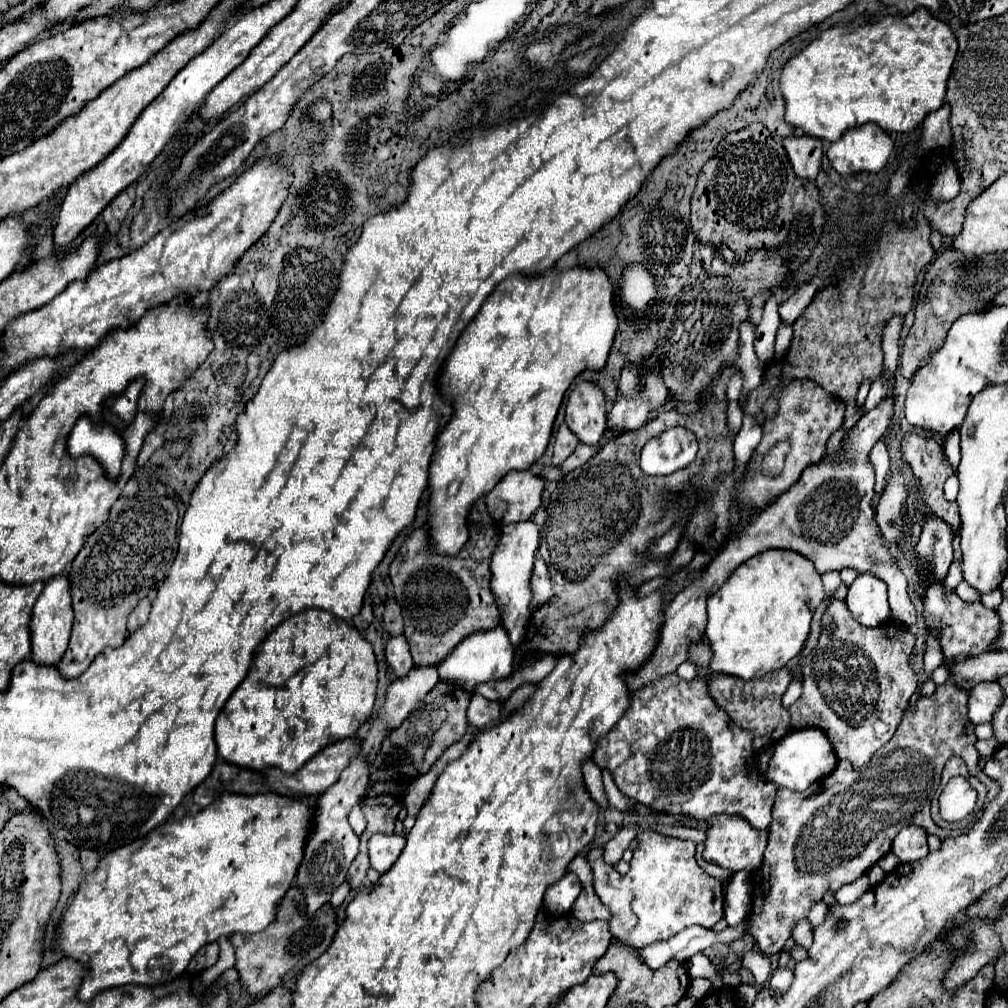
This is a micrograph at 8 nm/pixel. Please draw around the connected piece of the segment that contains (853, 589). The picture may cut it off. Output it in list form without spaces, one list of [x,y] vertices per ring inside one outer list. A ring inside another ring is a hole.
[[[859,575],[849,587],[845,603],[865,627],[879,627],[889,619],[887,585],[875,575]]]

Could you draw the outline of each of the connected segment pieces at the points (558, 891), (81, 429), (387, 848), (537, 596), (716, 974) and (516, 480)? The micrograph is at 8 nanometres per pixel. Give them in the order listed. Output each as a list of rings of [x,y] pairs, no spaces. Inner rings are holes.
[[[565,873],[559,881],[555,881],[545,891],[545,909],[551,911],[551,915],[563,915],[569,913],[575,899],[581,893],[581,883],[575,873]]]
[[[79,417],[67,437],[67,451],[71,457],[95,457],[105,467],[107,477],[115,479],[125,457],[125,441],[113,423],[95,423],[89,417]]]
[[[373,835],[369,839],[369,857],[371,857],[371,867],[377,869],[379,873],[385,873],[395,859],[401,855],[405,847],[405,837],[403,835]]]
[[[537,555],[537,559],[535,559],[533,577],[531,577],[531,589],[533,589],[531,609],[535,611],[537,605],[543,605],[543,603],[547,603],[547,599],[551,599],[551,591],[553,591],[551,573],[547,571],[547,565],[543,563],[541,555]]]
[[[697,953],[689,959],[689,969],[691,969],[691,977],[701,977],[701,979],[707,979],[711,981],[711,989],[713,991],[721,991],[723,989],[723,979],[721,979],[721,971],[703,955],[703,953]],[[691,959],[693,959],[693,967],[691,967]]]
[[[509,471],[487,495],[487,507],[497,523],[519,523],[533,517],[541,505],[545,481],[527,471]]]

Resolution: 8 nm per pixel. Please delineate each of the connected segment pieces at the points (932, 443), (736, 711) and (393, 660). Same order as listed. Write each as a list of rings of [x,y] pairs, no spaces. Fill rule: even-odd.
[[[909,433],[909,435],[905,435],[901,449],[903,449],[903,459],[911,465],[913,473],[915,473],[915,479],[917,479],[917,487],[921,489],[919,505],[923,505],[923,511],[927,507],[927,511],[931,511],[937,517],[945,519],[957,531],[957,527],[959,527],[957,503],[951,503],[951,501],[947,501],[943,497],[943,483],[953,473],[953,467],[949,465],[949,461],[943,459],[941,445],[935,439],[931,439],[931,437],[925,437],[925,435],[919,435],[919,433]]]
[[[781,667],[779,671],[771,671],[765,677],[751,679],[751,681],[745,681],[745,679],[739,679],[733,675],[725,675],[725,673],[707,673],[707,687],[709,687],[709,693],[713,695],[715,703],[723,711],[727,711],[731,721],[737,727],[753,733],[753,739],[755,739],[753,749],[759,751],[759,749],[767,747],[769,743],[775,745],[791,729],[791,713],[781,703],[781,697],[785,693],[787,685],[791,683],[791,679],[793,679],[793,671],[789,667]]]
[[[403,635],[401,637],[391,637],[387,641],[385,653],[387,653],[387,663],[393,669],[395,677],[403,677],[413,669],[413,659],[411,659],[411,653],[409,653],[409,645],[407,645]]]

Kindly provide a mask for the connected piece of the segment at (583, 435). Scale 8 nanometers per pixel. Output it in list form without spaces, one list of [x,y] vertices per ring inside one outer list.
[[[581,381],[569,391],[565,423],[581,443],[597,443],[605,431],[607,401],[595,381]]]

